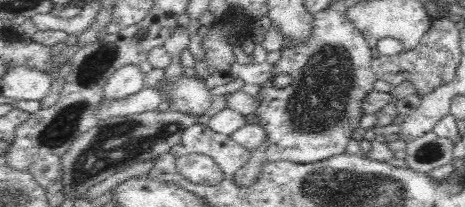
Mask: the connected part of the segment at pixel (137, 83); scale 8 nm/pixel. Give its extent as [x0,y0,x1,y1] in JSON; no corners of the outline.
[103,63,145,99]

